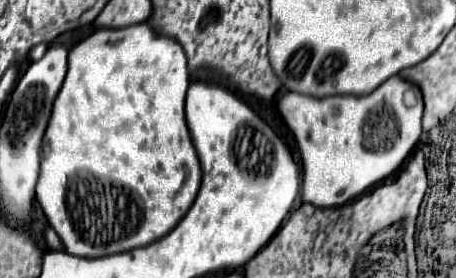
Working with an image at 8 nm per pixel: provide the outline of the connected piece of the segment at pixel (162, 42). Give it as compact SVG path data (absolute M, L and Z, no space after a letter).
M137 23L123 29L99 29L69 51L67 75L53 103L49 127L43 137L45 141L41 147L41 171L39 171L39 181L37 181L37 201L49 225L57 231L67 253L91 259L91 257L105 257L105 255L115 255L115 253L131 251L137 247L145 247L157 241L159 237L165 237L171 229L175 229L175 225L191 209L201 185L201 167L199 167L199 159L191 143L187 125L185 125L187 89L189 89L189 69L187 69L187 57L185 57L183 47L175 39L155 33L147 23Z

